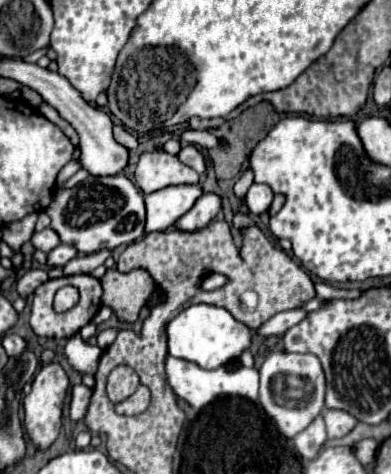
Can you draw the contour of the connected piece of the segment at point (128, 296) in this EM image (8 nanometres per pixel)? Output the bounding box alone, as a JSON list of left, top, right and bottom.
[101,268,155,322]

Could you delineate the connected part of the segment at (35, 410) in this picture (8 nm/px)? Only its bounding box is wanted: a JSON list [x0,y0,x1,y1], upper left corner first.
[23,376,67,450]

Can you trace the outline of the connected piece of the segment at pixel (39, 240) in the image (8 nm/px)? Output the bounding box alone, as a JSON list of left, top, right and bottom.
[31,228,61,252]

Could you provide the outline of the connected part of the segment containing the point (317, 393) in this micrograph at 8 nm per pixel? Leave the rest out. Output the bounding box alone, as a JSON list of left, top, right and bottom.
[259,352,325,438]

